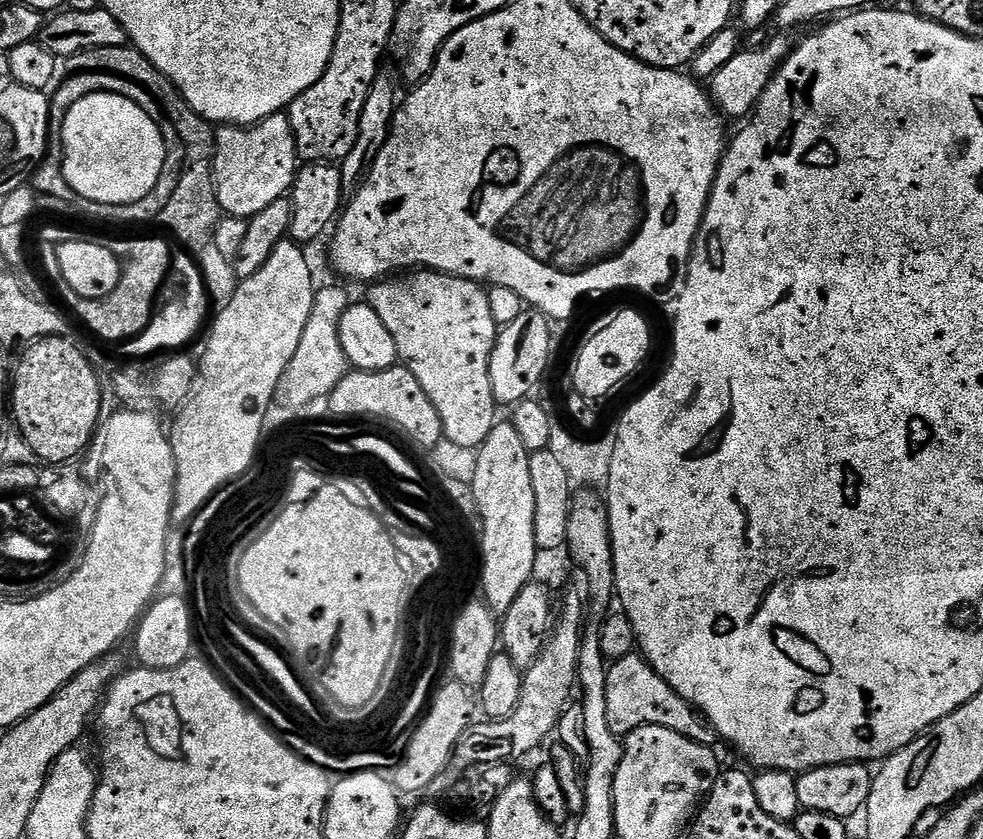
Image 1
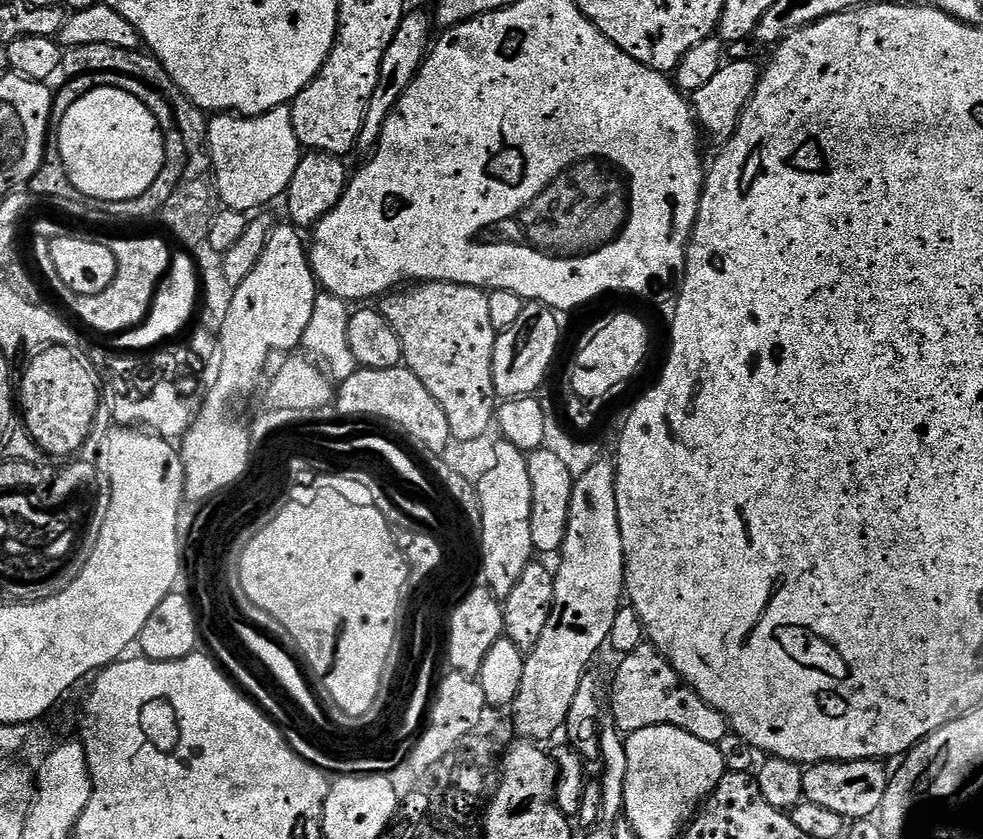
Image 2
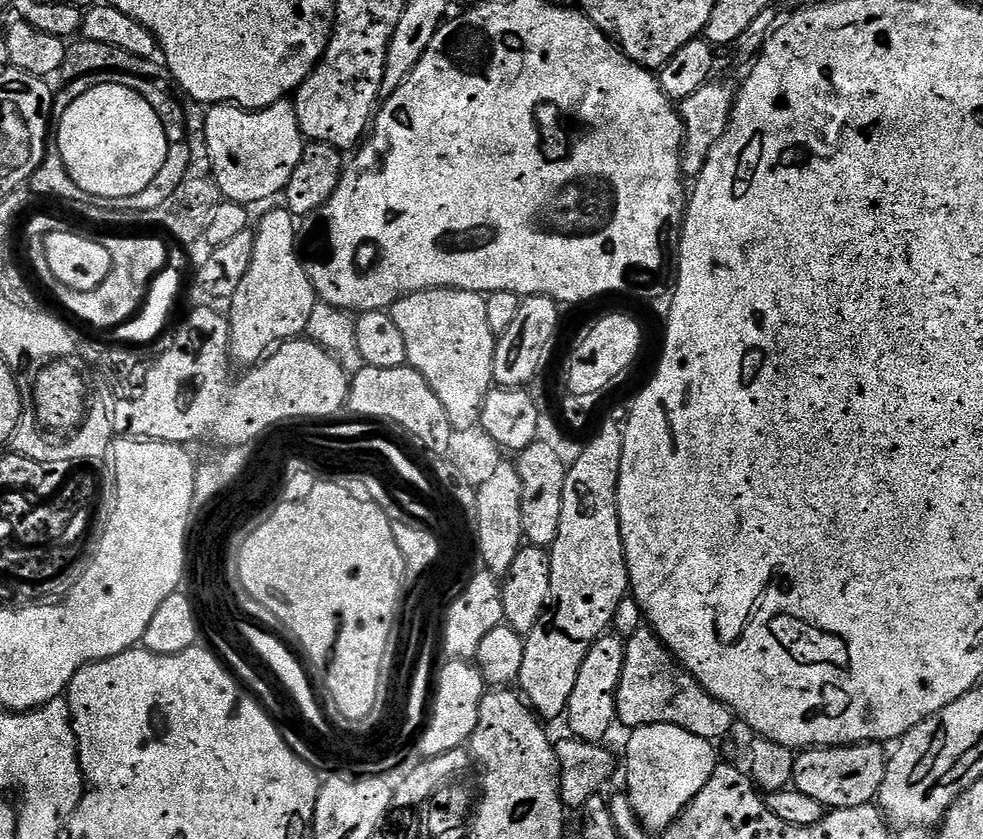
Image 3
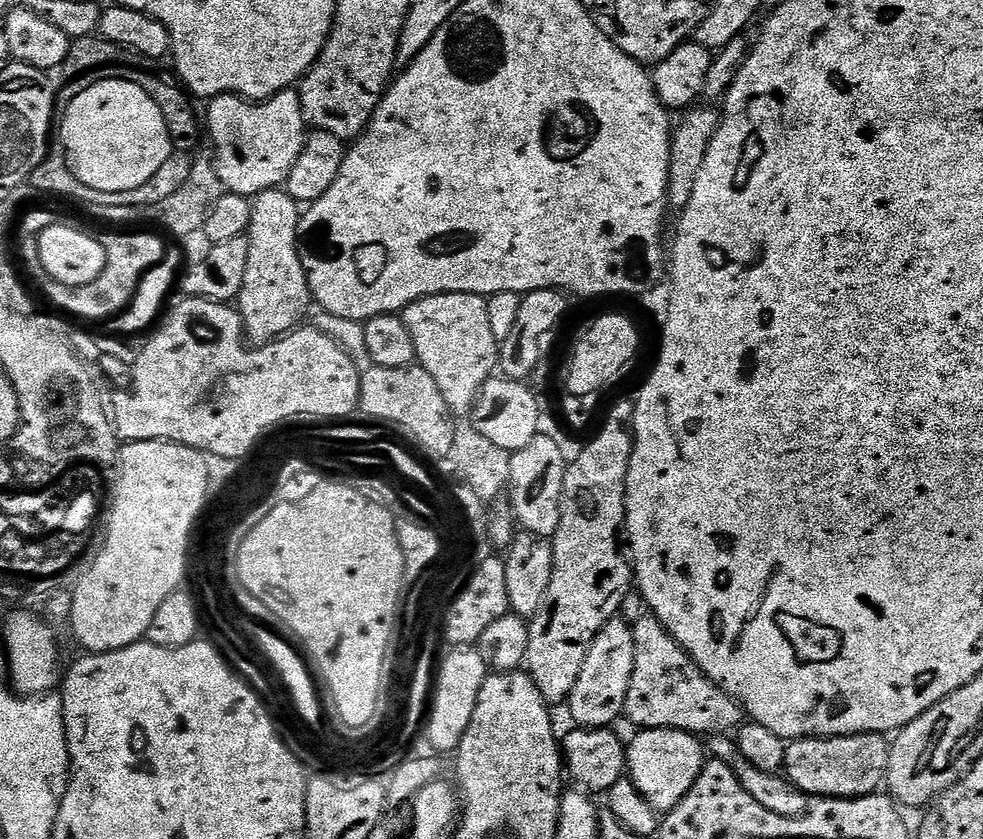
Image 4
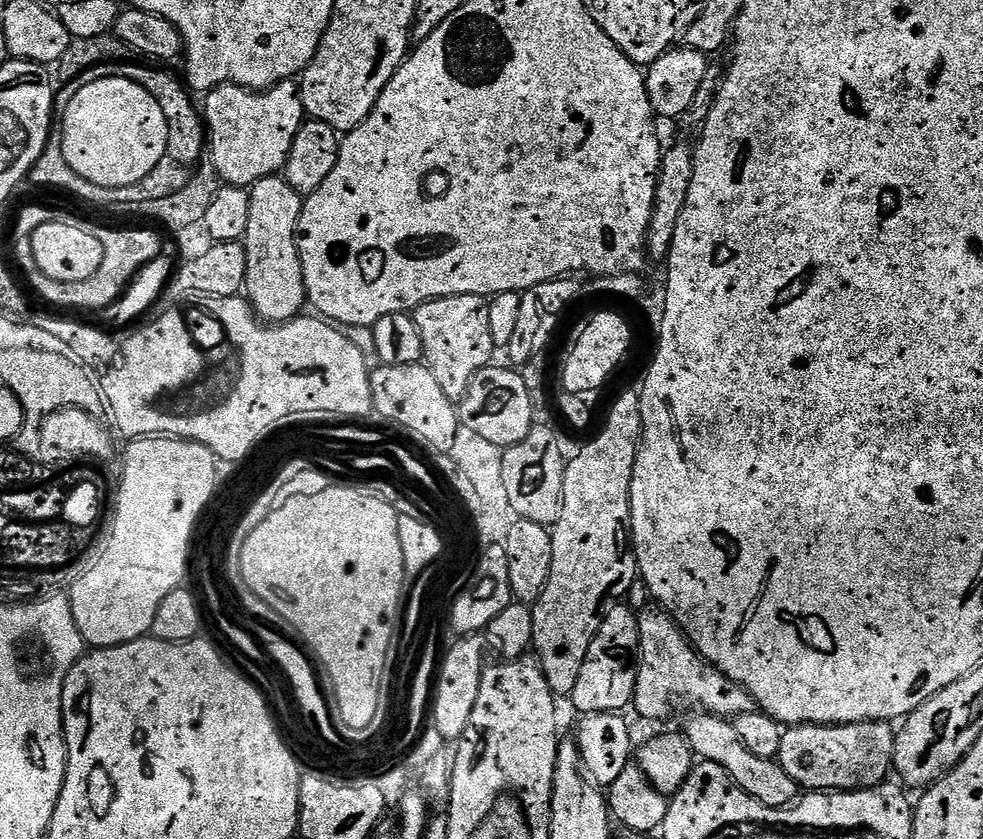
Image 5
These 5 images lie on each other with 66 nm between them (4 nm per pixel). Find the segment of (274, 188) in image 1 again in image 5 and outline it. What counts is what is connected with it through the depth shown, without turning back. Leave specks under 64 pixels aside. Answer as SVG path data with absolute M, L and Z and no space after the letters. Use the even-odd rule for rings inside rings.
M283 80L267 90L223 84L207 93L203 100L211 167L224 184L251 186L283 169L290 146L294 146L294 134L298 134L306 119L300 89L292 80Z

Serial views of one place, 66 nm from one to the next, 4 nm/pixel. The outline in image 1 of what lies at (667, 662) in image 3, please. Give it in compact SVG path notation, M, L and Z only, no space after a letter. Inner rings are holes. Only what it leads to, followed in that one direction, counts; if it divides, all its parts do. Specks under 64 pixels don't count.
M631 654L620 659L613 659L606 674L606 718L610 722L610 730L621 738L627 738L631 732L642 726L662 726L666 730L674 730L674 734L682 734L682 738L690 738L690 742L707 744L717 743L718 737L714 726L686 698L675 692L660 675L650 666L650 662L639 654Z

